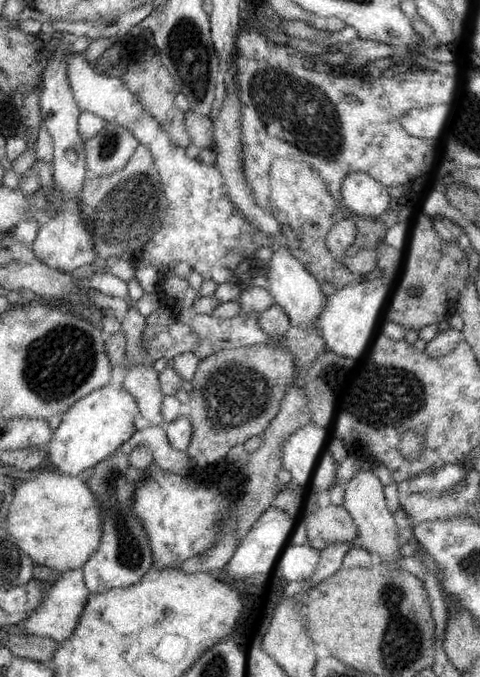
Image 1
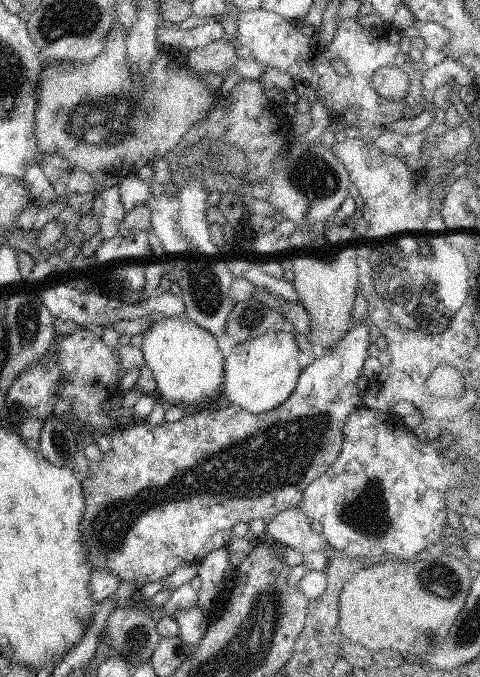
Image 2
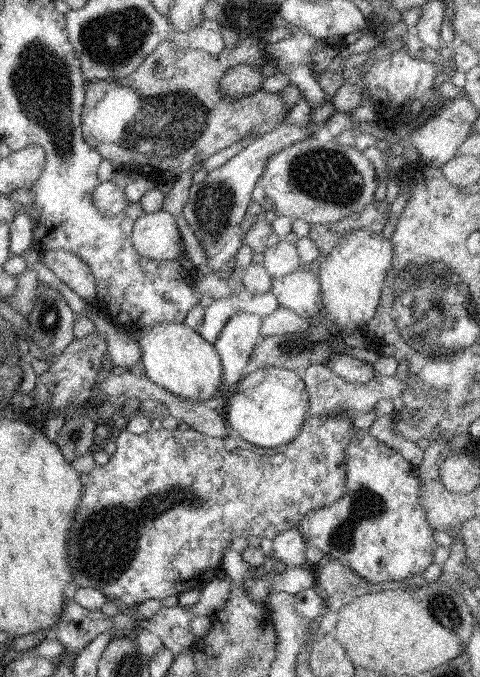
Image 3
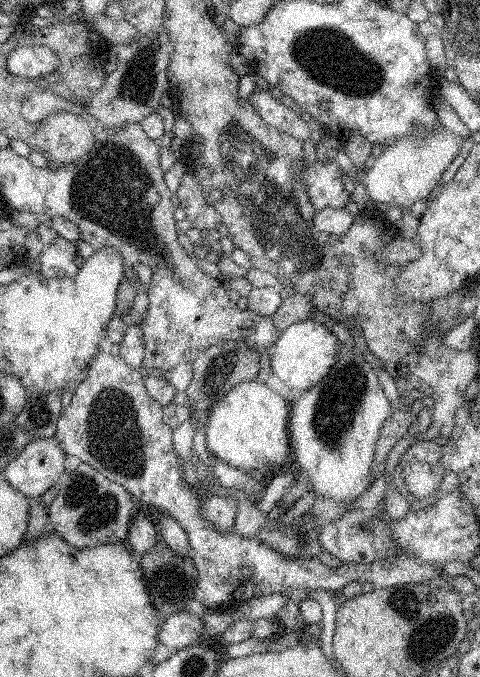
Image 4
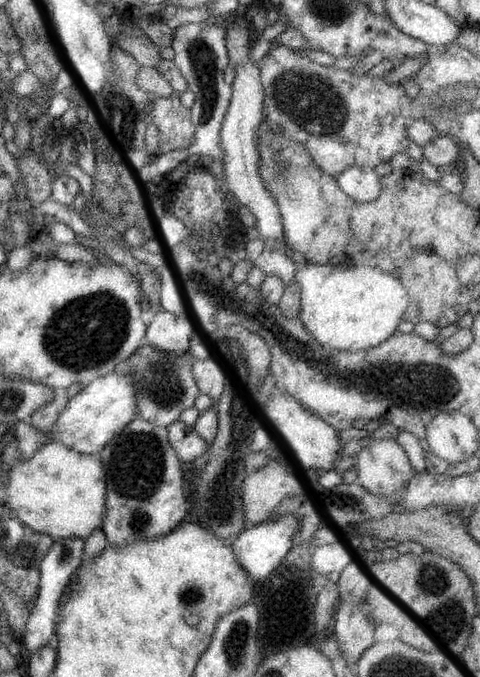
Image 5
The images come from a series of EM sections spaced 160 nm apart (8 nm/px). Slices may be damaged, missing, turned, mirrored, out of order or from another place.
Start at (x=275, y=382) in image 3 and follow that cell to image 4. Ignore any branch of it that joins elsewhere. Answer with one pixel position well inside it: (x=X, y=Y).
(x=306, y=351)

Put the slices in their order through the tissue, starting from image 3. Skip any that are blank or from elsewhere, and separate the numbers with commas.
3, 2, 4, 5, 1

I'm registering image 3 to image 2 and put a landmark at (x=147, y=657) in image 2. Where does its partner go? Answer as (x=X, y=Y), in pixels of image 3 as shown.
(x=148, y=669)

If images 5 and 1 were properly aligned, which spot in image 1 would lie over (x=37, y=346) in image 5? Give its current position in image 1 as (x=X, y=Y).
(x=17, y=375)

